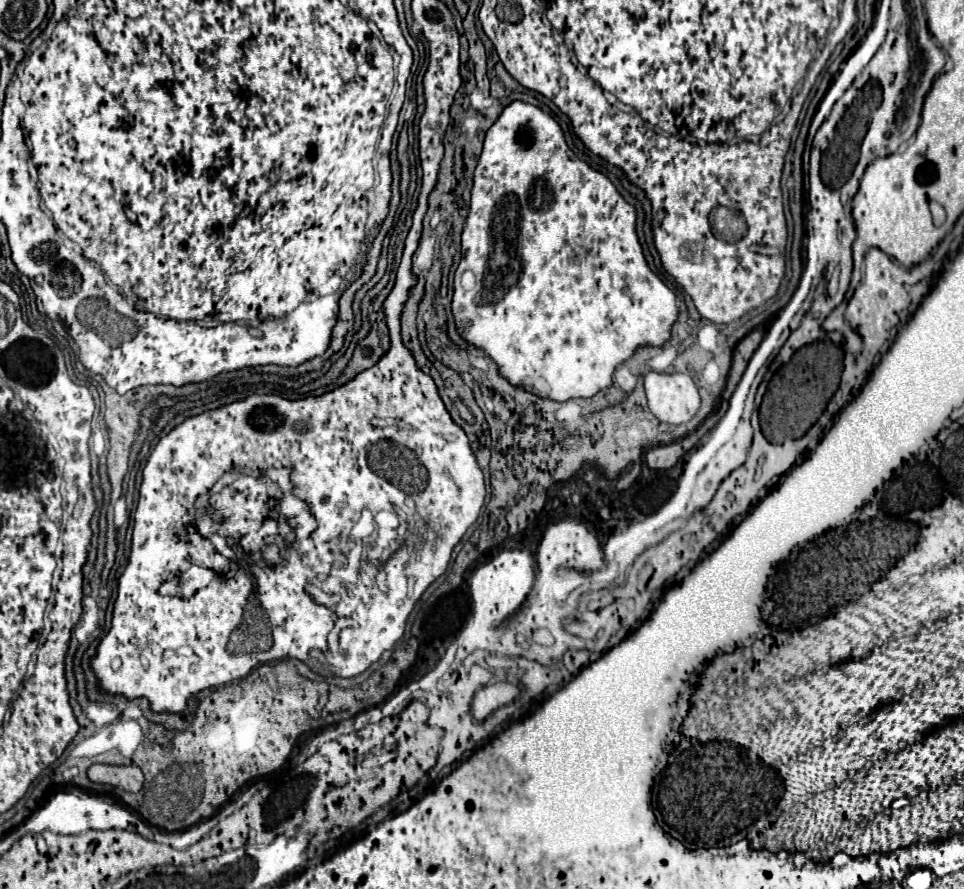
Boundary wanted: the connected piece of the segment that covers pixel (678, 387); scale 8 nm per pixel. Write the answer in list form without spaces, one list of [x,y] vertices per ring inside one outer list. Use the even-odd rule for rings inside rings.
[[[646,373],[644,389],[650,411],[664,423],[688,423],[700,409],[700,393],[686,373]]]

